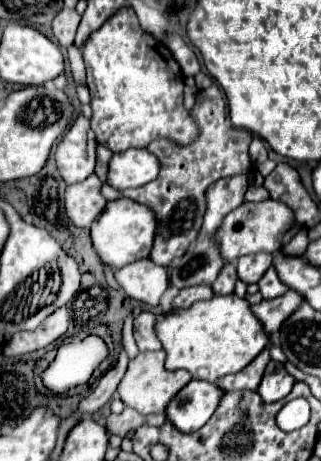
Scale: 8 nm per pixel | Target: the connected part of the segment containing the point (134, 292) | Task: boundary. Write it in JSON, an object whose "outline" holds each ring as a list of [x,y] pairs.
{"outline":[[[142,258],[134,264],[118,268],[116,280],[130,298],[146,302],[150,306],[158,306],[162,294],[168,288],[166,268],[156,266],[150,258]]]}

